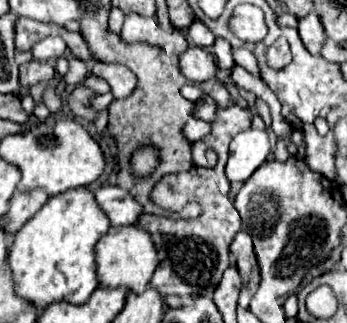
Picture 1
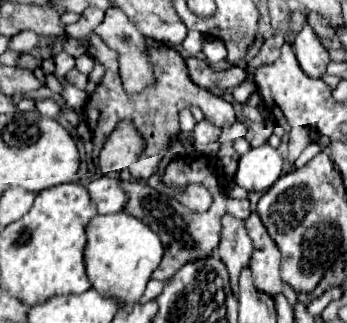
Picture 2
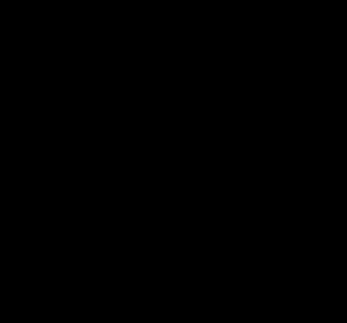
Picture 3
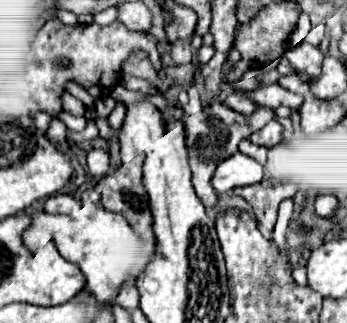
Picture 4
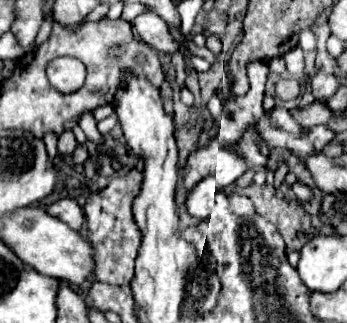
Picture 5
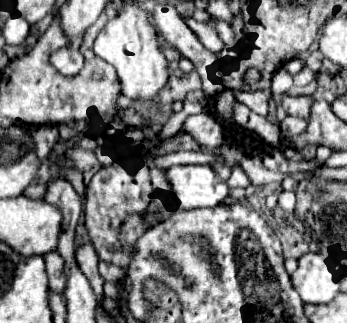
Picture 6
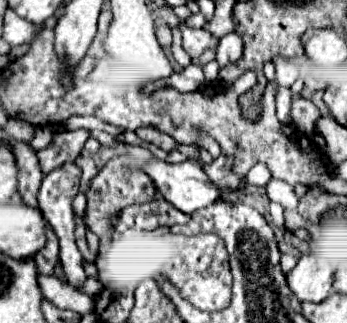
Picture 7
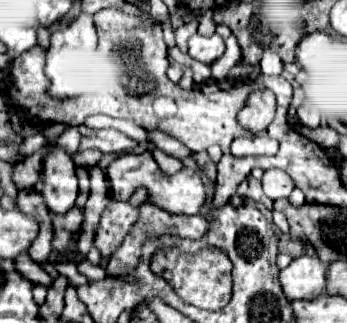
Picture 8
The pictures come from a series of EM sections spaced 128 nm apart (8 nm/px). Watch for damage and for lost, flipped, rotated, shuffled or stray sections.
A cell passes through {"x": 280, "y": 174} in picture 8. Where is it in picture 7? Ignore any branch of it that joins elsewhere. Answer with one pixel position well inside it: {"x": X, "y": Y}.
{"x": 280, "y": 192}

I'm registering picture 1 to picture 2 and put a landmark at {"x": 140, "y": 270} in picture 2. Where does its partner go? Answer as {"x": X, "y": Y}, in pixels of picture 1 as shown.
{"x": 134, "y": 286}

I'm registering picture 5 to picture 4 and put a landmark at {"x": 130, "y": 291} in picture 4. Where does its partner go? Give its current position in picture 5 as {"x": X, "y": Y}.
{"x": 118, "y": 313}

